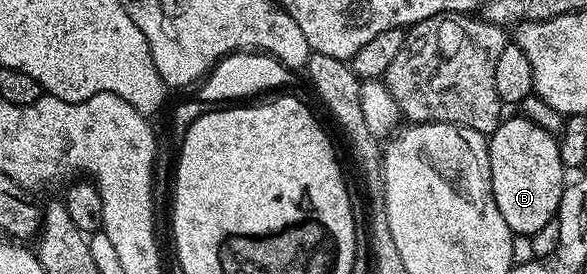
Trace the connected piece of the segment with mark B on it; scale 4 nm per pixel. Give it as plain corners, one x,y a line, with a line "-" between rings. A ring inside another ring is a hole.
523,116
507,117
498,123
494,133
489,135
490,167
492,168
492,192
496,200
496,208
500,208
500,216
504,216
504,224
513,234
532,236
544,228
544,224
555,221
555,214
560,204
564,179
564,167
558,151
558,138
553,133
545,131
536,123

